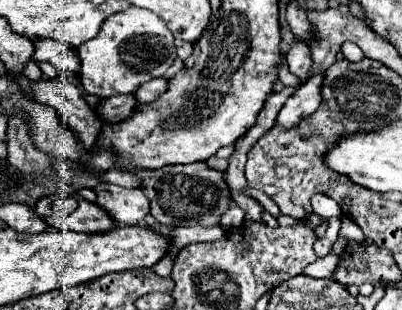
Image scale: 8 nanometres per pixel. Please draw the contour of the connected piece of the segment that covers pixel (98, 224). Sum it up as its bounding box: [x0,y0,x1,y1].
[34,197,114,233]

